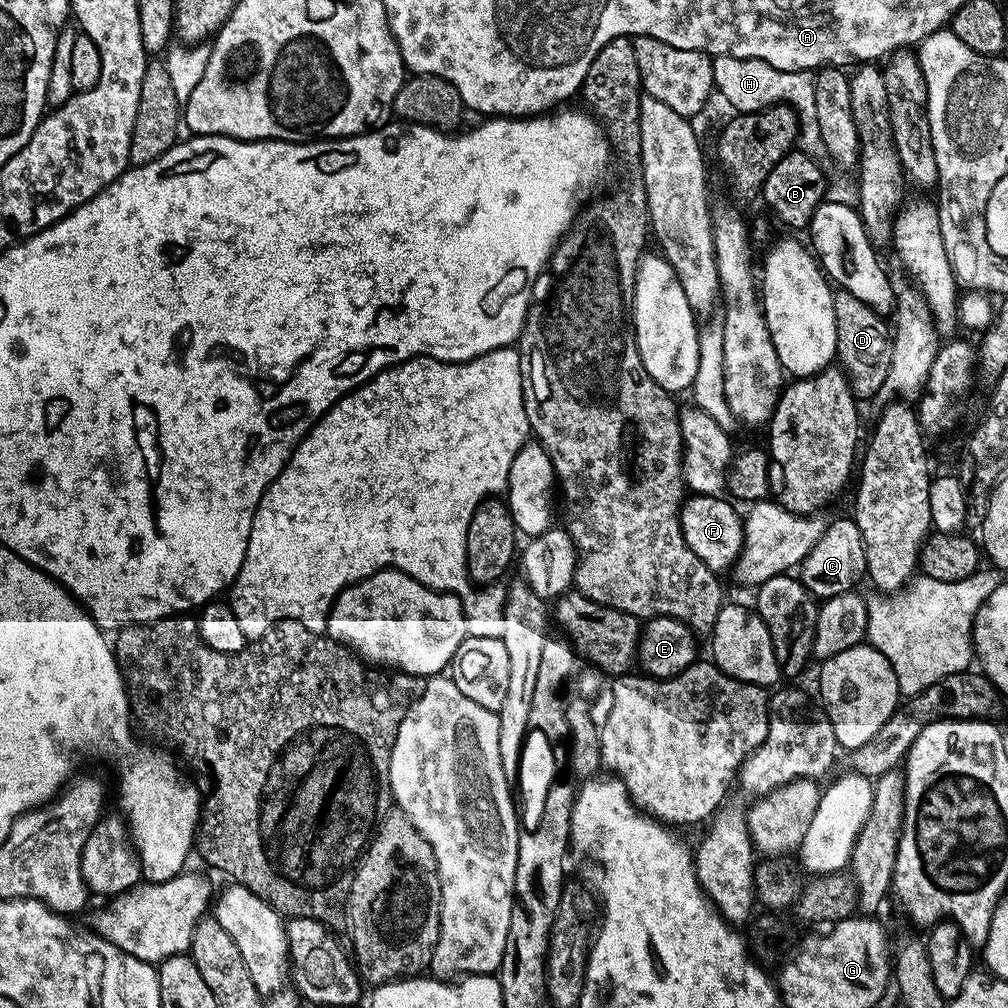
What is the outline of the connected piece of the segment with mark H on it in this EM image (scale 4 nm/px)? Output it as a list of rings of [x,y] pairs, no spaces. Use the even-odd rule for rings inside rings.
[[[715,56],[712,61],[713,87],[741,112],[760,112],[774,104],[787,104],[795,109],[800,130],[797,136],[797,149],[808,156],[817,158],[826,154],[825,146],[816,122],[813,71],[780,71],[760,59],[740,60],[733,56]]]

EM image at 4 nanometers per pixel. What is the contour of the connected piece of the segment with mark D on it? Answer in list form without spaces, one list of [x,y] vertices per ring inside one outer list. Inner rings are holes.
[[[843,290],[833,291],[832,305],[836,319],[836,354],[839,367],[857,401],[864,402],[873,396],[879,397],[882,386],[886,382],[886,374],[890,374],[890,339],[889,325],[866,302],[854,298],[854,294]]]

